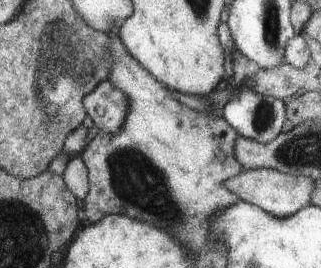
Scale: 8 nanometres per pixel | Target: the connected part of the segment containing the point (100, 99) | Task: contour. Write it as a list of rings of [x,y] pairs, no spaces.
[[[102,81],[84,99],[84,111],[88,111],[98,133],[114,135],[128,119],[128,97],[110,81]]]

